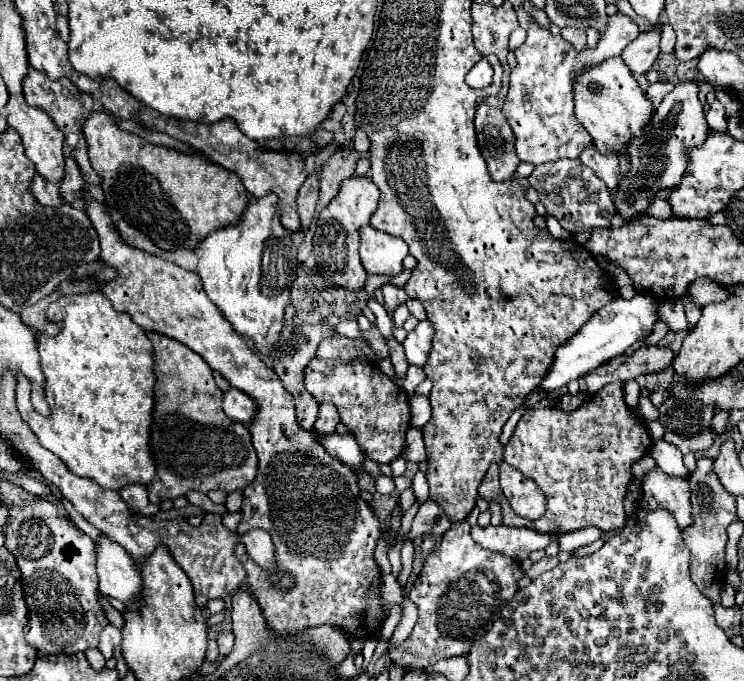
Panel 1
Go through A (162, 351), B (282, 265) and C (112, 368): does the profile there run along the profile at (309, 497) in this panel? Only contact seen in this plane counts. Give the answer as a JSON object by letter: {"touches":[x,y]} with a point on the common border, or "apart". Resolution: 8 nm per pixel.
{"A":{"touches":[184,345]},"B":{"touches":[226,318]},"C":{"touches":[122,311]}}

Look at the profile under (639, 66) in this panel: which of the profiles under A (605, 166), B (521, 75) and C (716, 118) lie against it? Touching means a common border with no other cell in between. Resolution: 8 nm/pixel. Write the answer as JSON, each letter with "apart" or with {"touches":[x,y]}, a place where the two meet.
{"A":"apart","B":{"touches":[629,43]},"C":"apart"}

